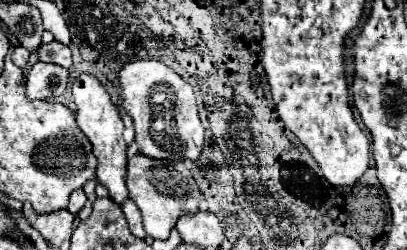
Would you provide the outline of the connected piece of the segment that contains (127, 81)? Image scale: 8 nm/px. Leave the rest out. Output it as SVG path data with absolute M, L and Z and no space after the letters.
M134 60L118 72L120 100L134 120L138 152L156 160L198 160L204 150L204 126L198 116L194 88L172 68L156 60Z

